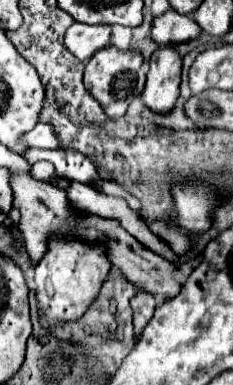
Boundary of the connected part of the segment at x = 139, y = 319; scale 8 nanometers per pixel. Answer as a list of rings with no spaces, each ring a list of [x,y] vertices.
[[[138,291],[138,293],[132,297],[130,305],[132,305],[132,309],[134,309],[134,337],[136,337],[136,341],[138,341],[140,335],[142,335],[142,331],[144,331],[144,327],[146,327],[148,321],[152,319],[156,305],[154,305],[154,297],[152,297],[152,295],[146,295],[144,291]]]

